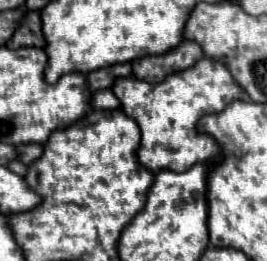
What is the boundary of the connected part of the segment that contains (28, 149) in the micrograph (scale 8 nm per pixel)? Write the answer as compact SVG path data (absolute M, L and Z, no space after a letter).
M23 144L17 148L17 156L23 164L33 164L39 156L43 154L43 146L41 144Z

